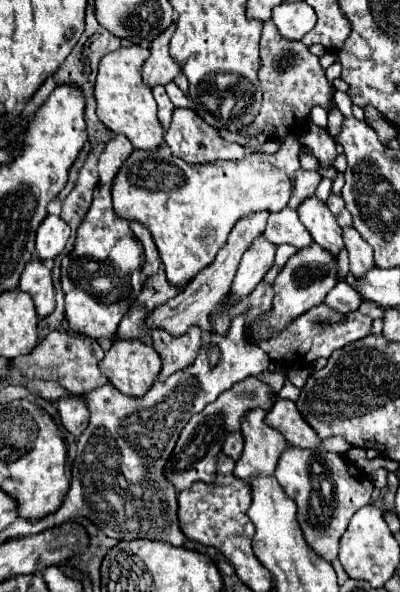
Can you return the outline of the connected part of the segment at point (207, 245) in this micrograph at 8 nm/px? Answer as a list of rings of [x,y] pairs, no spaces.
[[[296,136],[280,140],[280,148],[274,154],[248,154],[242,160],[226,162],[218,160],[214,164],[186,164],[182,158],[176,158],[164,144],[156,152],[134,150],[130,158],[122,164],[120,172],[112,184],[114,212],[118,218],[136,220],[144,224],[160,252],[160,260],[166,266],[166,278],[176,288],[186,288],[186,284],[208,264],[214,262],[216,252],[226,244],[226,238],[234,224],[252,214],[252,212],[278,212],[286,208],[294,192],[294,172],[300,168],[300,142]]]

